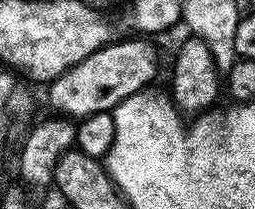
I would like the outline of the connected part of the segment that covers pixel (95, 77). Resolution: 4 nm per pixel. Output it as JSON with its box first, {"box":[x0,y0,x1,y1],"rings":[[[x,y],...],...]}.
{"box":[48,39,157,119],"rings":[[[114,39],[108,45],[95,50],[83,63],[75,63],[63,75],[48,82],[49,105],[54,114],[66,119],[90,117],[96,113],[107,113],[116,109],[123,99],[148,90],[157,75],[157,49],[152,40],[120,41]]]}

